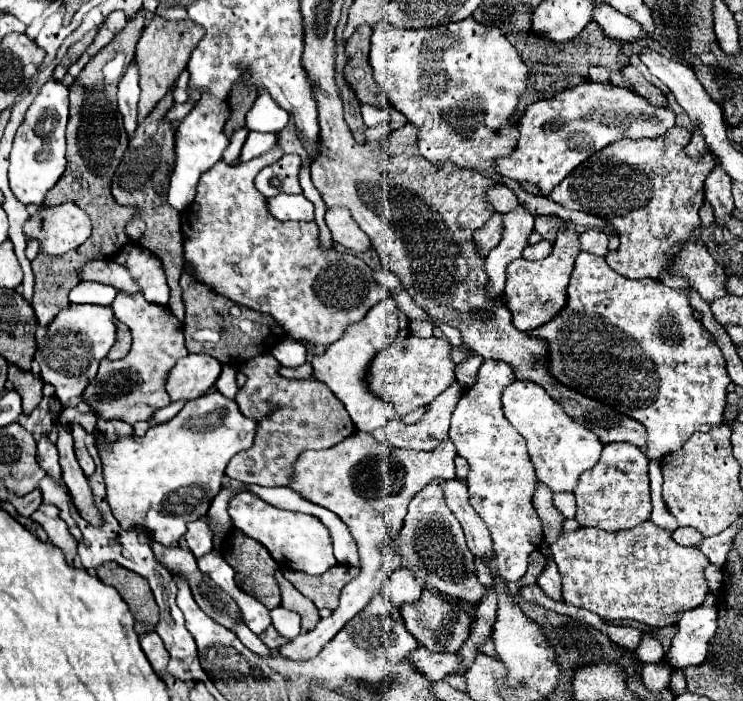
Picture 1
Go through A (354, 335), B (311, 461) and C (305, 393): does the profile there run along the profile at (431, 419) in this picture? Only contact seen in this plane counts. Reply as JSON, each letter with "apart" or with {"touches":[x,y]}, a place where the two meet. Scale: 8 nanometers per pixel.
{"A":{"touches":[382,425]},"B":{"touches":[419,450]},"C":"apart"}

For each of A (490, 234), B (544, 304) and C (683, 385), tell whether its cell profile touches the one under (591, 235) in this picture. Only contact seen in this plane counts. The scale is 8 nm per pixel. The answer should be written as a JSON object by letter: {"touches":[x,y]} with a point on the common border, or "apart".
{"A":"apart","B":{"touches":[579,243]},"C":{"touches":[593,253]}}

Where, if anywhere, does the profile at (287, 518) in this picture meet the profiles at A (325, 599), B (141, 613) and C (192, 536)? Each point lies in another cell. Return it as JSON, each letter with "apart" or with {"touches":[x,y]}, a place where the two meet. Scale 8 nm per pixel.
{"A":{"touches":[309,573]},"B":"apart","C":"apart"}

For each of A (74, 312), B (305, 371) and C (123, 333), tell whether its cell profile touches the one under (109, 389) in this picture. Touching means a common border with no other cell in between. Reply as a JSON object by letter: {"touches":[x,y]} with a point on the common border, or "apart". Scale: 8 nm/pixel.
{"A":{"touches":[92,378]},"B":"apart","C":{"touches":[131,340]}}

